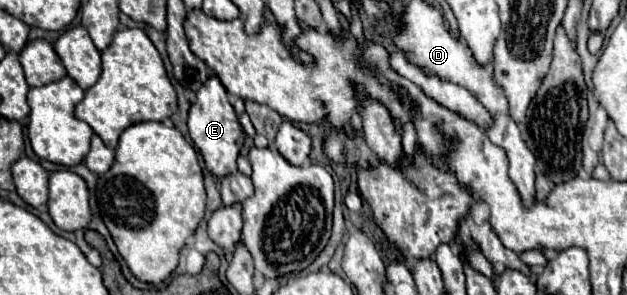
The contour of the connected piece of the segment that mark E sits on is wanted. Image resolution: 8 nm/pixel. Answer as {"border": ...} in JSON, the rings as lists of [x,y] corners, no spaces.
{"border":[[[211,76],[199,90],[197,90],[197,98],[189,108],[189,136],[193,140],[193,144],[199,148],[205,166],[219,178],[219,174],[231,174],[231,170],[237,170],[237,156],[239,150],[243,146],[243,128],[237,120],[237,114],[233,110],[233,106],[229,104],[227,98],[227,90],[221,84],[219,76]]]}

